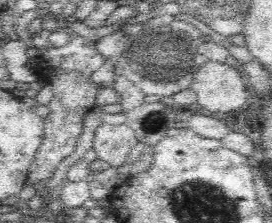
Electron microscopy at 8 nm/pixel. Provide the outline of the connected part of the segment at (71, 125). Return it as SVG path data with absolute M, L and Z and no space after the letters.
M65 27L63 32L70 34L69 42L61 47L54 47L49 43L42 48L41 59L34 62L38 78L43 83L51 84L53 98L48 104L50 115L43 119L43 123L45 123L43 142L33 161L33 166L30 166L31 170L29 170L29 176L25 182L27 185L41 182L41 180L47 181L49 177L53 176L57 163L70 157L76 151L79 140L83 136L85 118L98 105L99 86L91 76L105 64L106 60L97 50L95 41L77 35L69 27Z

